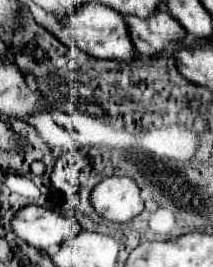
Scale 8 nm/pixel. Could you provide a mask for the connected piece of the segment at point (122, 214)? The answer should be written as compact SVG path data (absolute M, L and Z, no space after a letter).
M106 177L92 189L94 211L114 223L128 223L142 213L144 201L140 199L138 185L128 177Z

